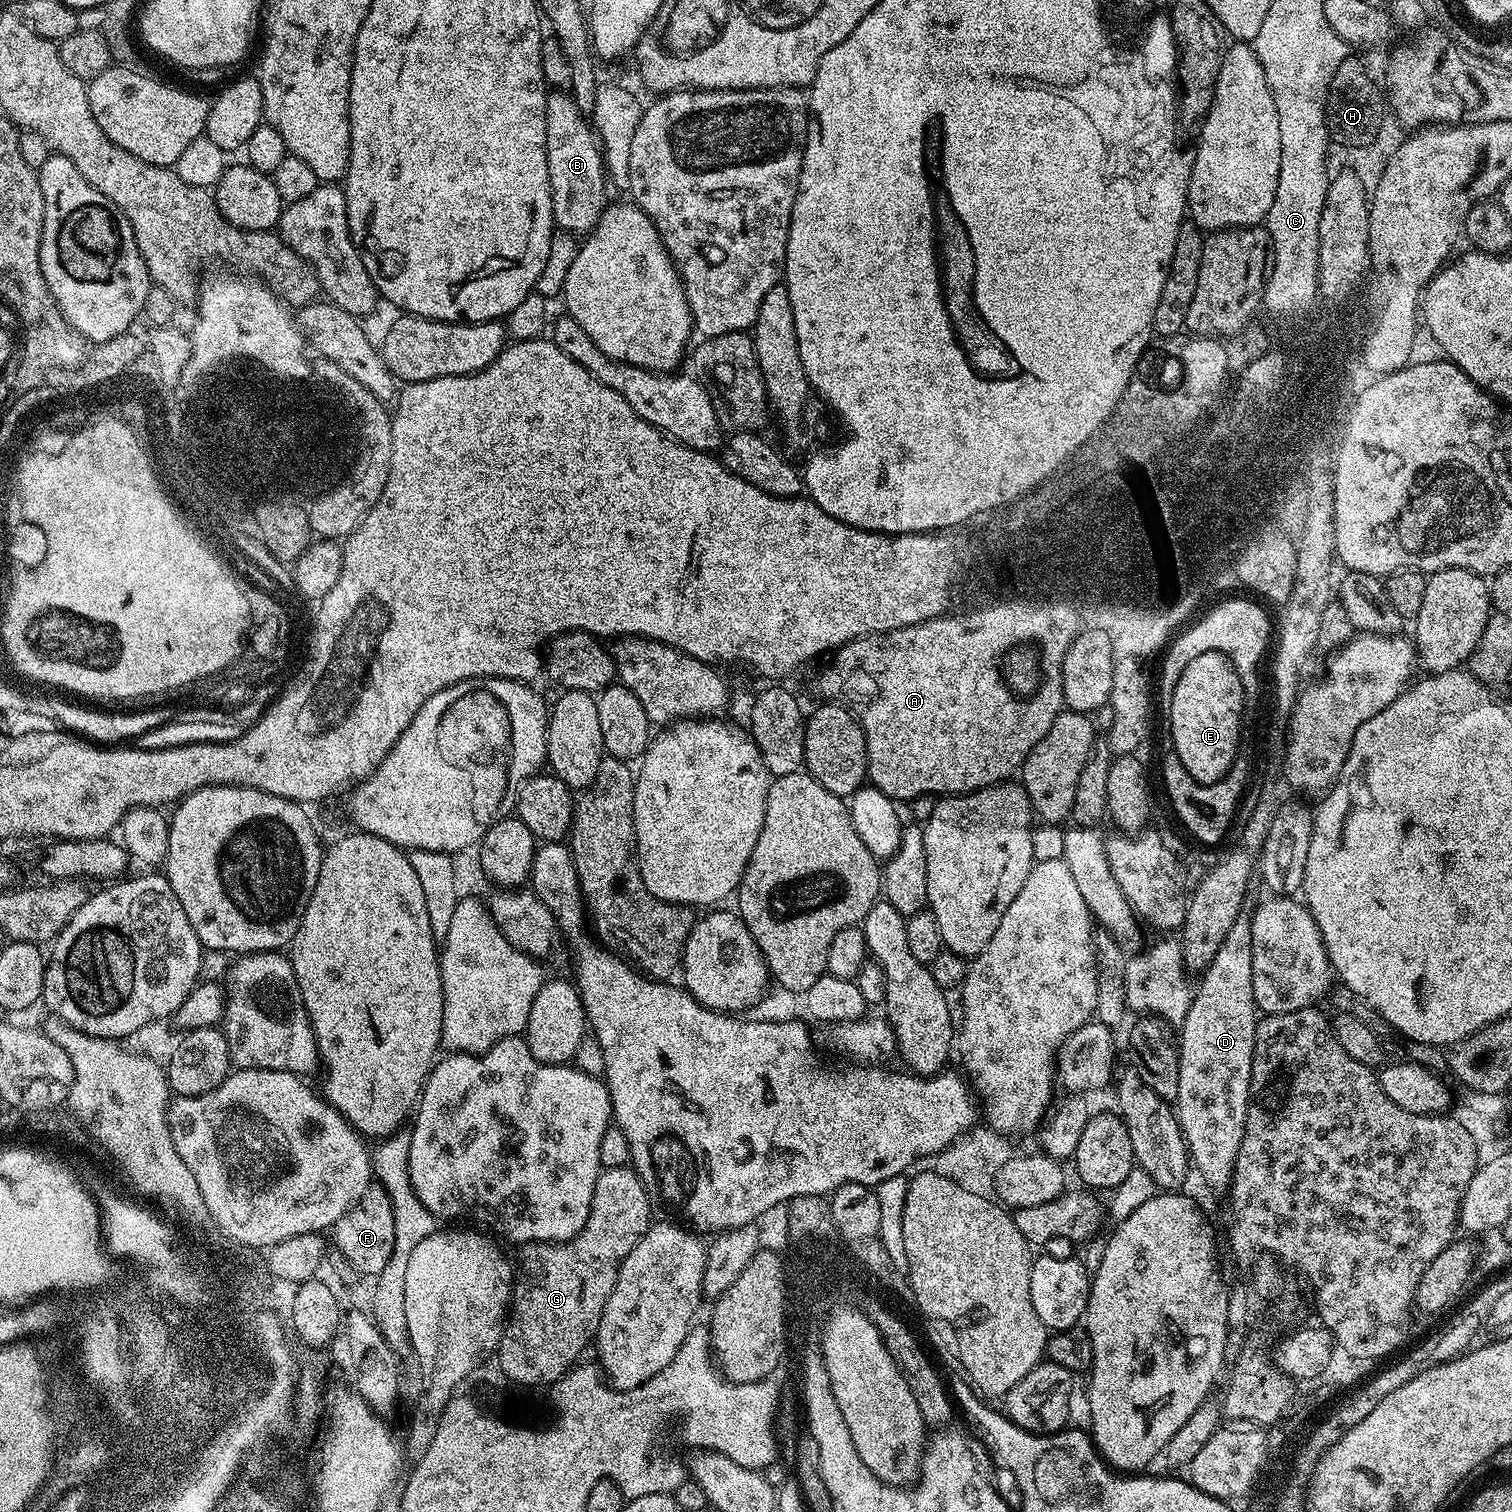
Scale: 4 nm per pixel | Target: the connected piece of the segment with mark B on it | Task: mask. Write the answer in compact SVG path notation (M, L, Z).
M566 92L549 93L546 104L546 160L550 174L550 194L552 195L552 219L555 227L561 232L587 234L600 221L610 197L604 191L609 191L610 184L604 171L603 151L597 135L587 120L585 113L578 110L571 95Z

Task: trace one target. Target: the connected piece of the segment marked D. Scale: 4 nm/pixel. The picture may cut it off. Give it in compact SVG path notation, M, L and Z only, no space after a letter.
M1250 890L1243 899L1243 910L1203 971L1200 988L1198 984L1178 1036L1179 1080L1174 1092L1178 1098L1174 1102L1177 1120L1195 1171L1197 1168L1214 1188L1227 1189L1232 1181L1251 1099L1249 1084L1258 1023L1253 994L1252 912L1259 898Z

